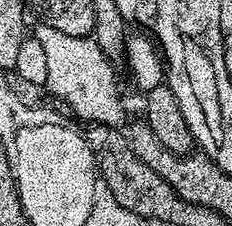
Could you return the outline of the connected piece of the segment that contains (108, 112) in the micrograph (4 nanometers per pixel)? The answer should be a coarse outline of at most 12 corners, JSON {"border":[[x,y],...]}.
{"border":[[43,23],[45,87],[87,125],[127,119],[115,65],[90,36]]}

